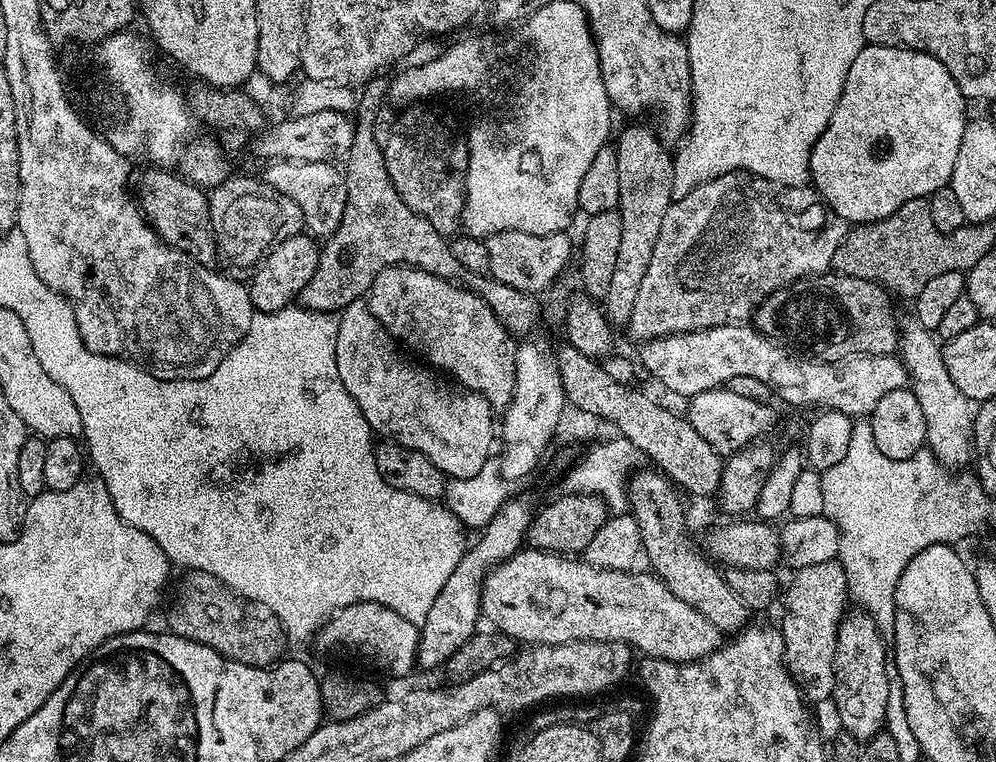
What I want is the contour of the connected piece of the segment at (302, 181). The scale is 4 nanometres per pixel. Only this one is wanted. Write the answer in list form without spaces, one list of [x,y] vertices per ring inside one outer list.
[[[283,160],[267,165],[268,176],[266,182],[274,190],[286,194],[302,210],[304,228],[313,237],[335,237],[336,229],[340,227],[344,218],[344,205],[348,199],[348,191],[344,185],[344,177],[331,168],[331,163],[319,160],[318,162],[299,162]]]

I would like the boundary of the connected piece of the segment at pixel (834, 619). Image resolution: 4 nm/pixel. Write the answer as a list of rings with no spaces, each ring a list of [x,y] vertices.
[[[839,559],[824,561],[824,562],[815,562],[813,565],[808,565],[805,568],[800,568],[797,571],[797,576],[793,578],[792,581],[788,584],[788,593],[783,593],[782,604],[784,600],[784,632],[782,628],[782,659],[789,672],[792,673],[797,684],[800,685],[801,693],[809,701],[812,700],[828,700],[832,695],[832,687],[836,684],[836,673],[834,671],[836,667],[836,643],[838,642],[838,630],[840,629],[840,621],[844,619],[846,615],[846,609],[849,607],[847,604],[850,604],[850,597],[848,594],[848,583],[846,582],[846,574],[844,573],[844,566],[840,563]]]

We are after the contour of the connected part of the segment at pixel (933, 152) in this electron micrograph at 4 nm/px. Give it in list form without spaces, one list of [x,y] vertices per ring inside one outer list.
[[[865,43],[862,51],[854,58],[850,78],[844,84],[840,101],[836,104],[836,109],[826,130],[812,147],[810,154],[811,183],[819,192],[820,199],[849,225],[855,226],[886,218],[890,214],[894,214],[894,210],[898,210],[898,206],[902,206],[906,202],[923,200],[931,196],[934,190],[949,187],[954,174],[954,161],[958,158],[958,146],[962,144],[962,134],[966,123],[964,107],[966,107],[966,101],[962,90],[958,90],[958,82],[954,82],[954,78],[950,78],[950,70],[946,70],[946,66],[942,66],[942,62],[938,62],[938,58],[925,52],[916,52],[913,48],[891,48],[885,44]]]

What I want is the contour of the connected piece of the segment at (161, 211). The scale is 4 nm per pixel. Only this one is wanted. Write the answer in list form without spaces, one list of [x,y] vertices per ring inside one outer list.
[[[148,172],[144,176],[148,197],[142,200],[143,209],[157,236],[179,252],[185,252],[193,261],[208,264],[217,259],[216,236],[210,222],[209,193],[205,189],[183,182],[164,172]]]

